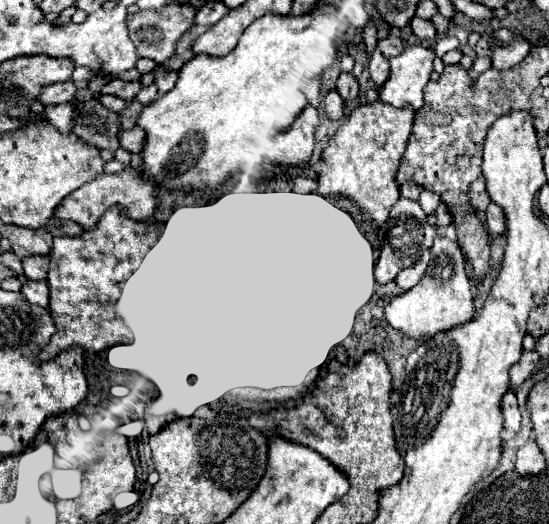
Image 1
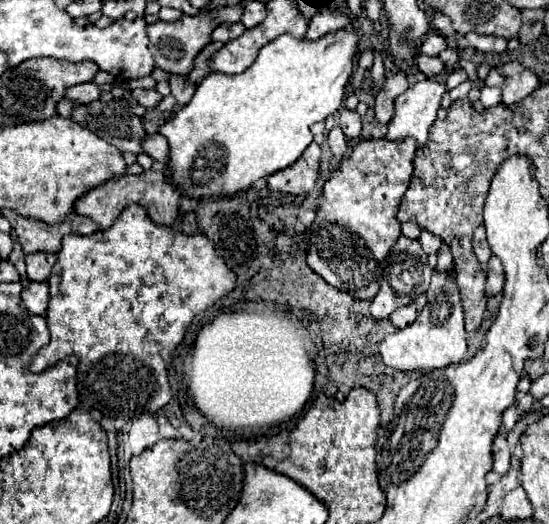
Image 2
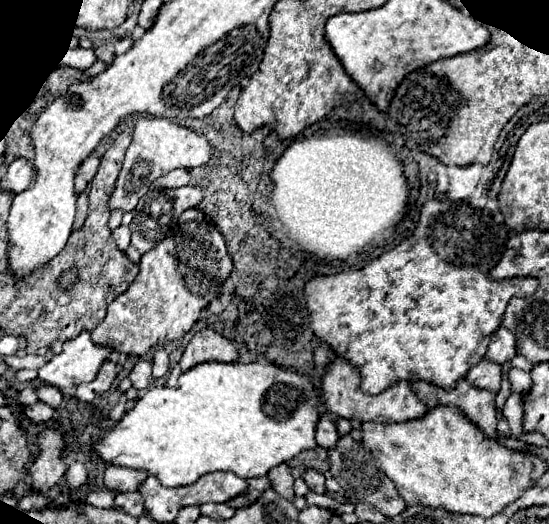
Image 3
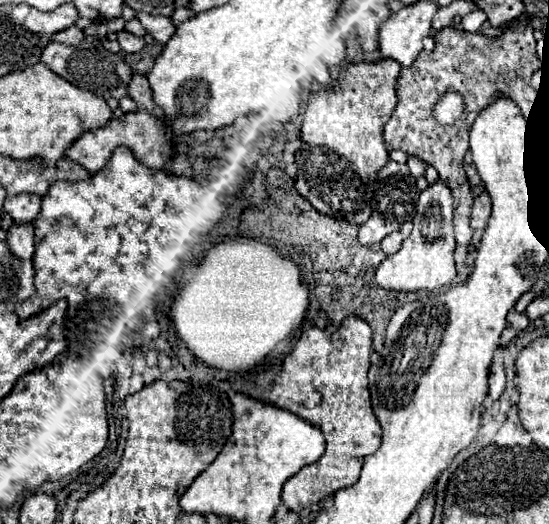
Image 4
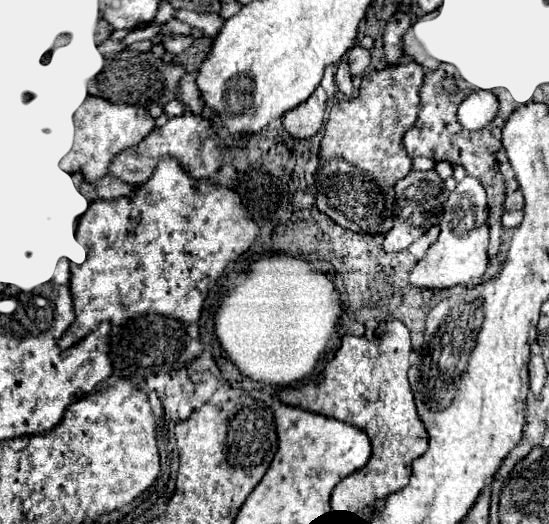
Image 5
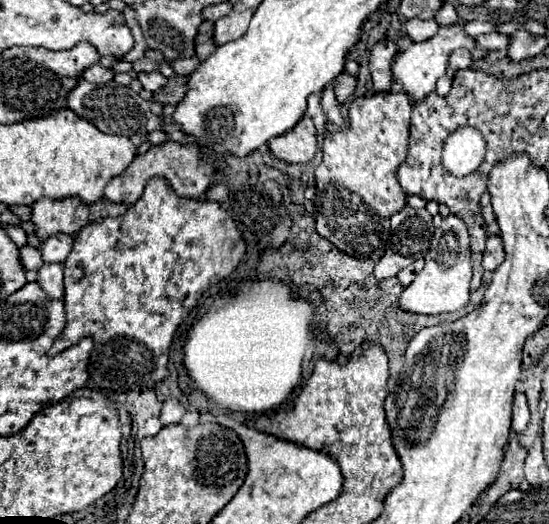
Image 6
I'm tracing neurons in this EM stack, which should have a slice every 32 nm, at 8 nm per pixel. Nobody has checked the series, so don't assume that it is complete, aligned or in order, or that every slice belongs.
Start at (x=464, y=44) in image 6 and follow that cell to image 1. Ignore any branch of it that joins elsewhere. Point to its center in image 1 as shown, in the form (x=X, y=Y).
(x=409, y=71)

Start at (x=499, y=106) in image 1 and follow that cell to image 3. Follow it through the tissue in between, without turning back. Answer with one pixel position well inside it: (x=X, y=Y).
(x=31, y=307)

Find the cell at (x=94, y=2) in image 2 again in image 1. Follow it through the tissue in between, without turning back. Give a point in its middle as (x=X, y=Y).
(x=62, y=1)

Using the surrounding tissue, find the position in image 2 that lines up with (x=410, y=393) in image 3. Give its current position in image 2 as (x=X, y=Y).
(x=100, y=218)

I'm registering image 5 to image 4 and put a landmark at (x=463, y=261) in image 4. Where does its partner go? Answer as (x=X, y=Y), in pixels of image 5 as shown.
(x=497, y=255)

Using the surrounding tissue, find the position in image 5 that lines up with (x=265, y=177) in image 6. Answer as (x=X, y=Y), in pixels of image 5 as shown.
(x=274, y=155)

